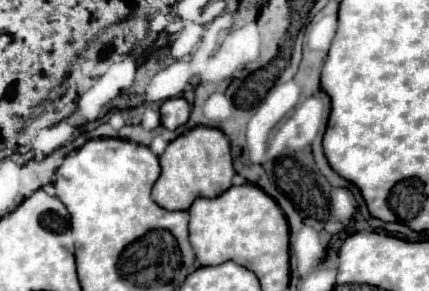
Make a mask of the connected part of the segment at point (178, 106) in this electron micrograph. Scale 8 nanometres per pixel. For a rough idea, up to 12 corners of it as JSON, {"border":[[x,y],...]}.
{"border":[[170,98],[160,106],[166,130],[186,124],[190,104],[184,98]]}

